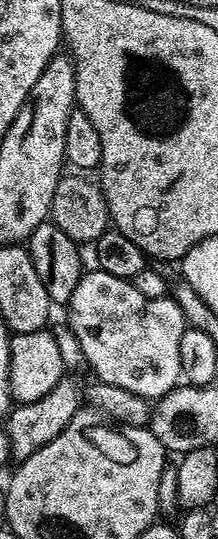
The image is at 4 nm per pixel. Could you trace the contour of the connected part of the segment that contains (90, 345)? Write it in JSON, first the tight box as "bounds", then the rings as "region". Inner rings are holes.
{"bounds":[66,267,186,399],"region":[[[96,267],[93,273],[91,270],[81,277],[66,312],[66,324],[74,331],[82,347],[87,368],[96,372],[97,382],[122,387],[122,391],[132,391],[134,395],[149,399],[163,399],[171,389],[181,384],[180,348],[186,322],[178,303],[171,296],[146,299],[133,282],[118,279]]]}

